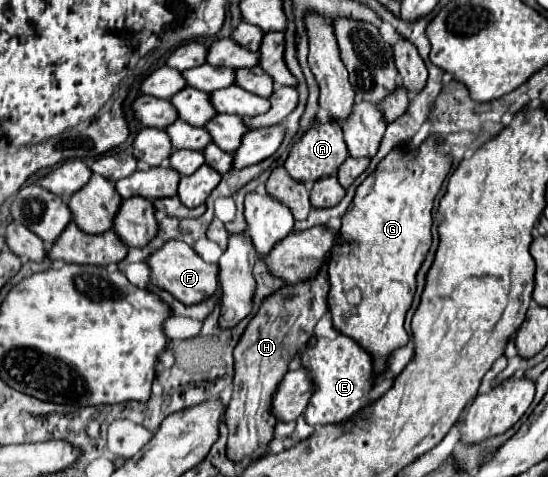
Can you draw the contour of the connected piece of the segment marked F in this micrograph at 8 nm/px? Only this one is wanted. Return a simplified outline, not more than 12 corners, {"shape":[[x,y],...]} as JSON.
{"shape":[[180,239],[146,257],[150,285],[192,305],[216,291],[218,265]]}

